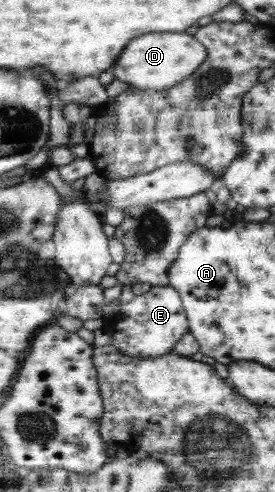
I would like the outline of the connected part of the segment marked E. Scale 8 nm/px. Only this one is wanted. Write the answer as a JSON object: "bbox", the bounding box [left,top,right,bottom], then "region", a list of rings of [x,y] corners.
{"bbox":[106,286,190,358],"region":[[[151,286],[146,293],[122,304],[118,314],[120,321],[116,327],[107,327],[106,332],[112,337],[111,344],[132,358],[148,358],[172,352],[190,328],[182,295],[172,286]]]}

